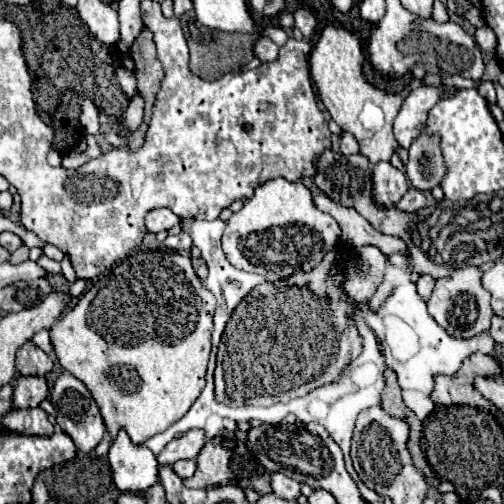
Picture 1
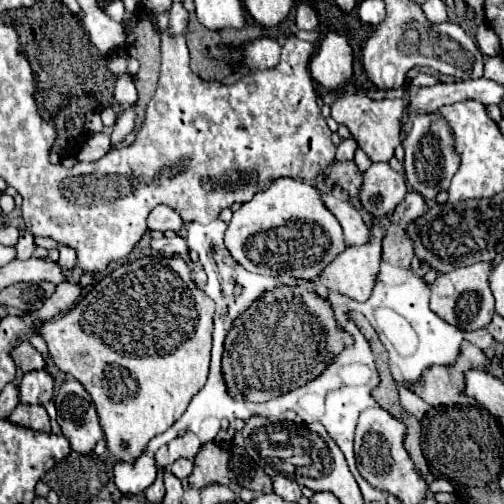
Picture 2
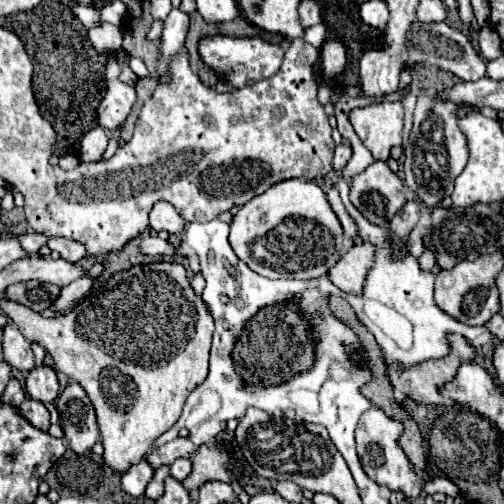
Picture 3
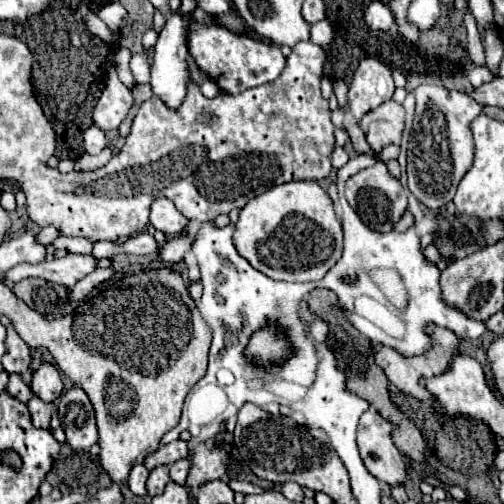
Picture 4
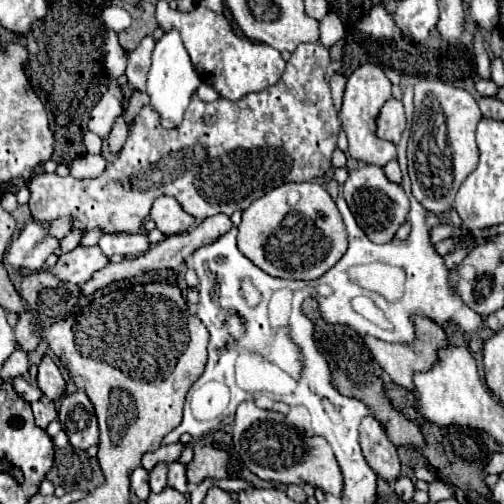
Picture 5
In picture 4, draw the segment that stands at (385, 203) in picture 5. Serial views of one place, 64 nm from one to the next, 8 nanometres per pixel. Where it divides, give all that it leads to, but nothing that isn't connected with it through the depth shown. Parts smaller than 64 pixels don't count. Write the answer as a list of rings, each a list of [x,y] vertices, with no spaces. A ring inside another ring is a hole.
[[[376,162],[370,168],[360,170],[358,174],[350,176],[346,180],[346,192],[344,192],[348,204],[356,210],[356,214],[360,216],[360,220],[372,228],[374,232],[390,232],[394,228],[394,224],[404,216],[404,212],[408,210],[408,200],[406,200],[406,192],[402,188],[402,184],[392,178],[386,170],[384,162]]]

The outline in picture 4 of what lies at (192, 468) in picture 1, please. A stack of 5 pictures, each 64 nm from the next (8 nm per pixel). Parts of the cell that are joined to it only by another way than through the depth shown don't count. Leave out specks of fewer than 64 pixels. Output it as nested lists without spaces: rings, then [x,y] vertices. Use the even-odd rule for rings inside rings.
[[[184,458],[184,460],[174,462],[174,464],[170,466],[170,480],[176,482],[176,484],[180,484],[180,486],[184,486],[186,476],[188,476],[188,470],[190,470],[190,460]]]

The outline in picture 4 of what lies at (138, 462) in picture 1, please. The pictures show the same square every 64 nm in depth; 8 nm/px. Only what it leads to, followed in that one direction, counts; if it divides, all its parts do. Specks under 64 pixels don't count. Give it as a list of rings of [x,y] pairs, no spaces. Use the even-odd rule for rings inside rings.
[[[138,464],[130,470],[128,476],[128,488],[136,494],[136,496],[146,496],[146,480],[148,480],[148,470],[144,464]]]

